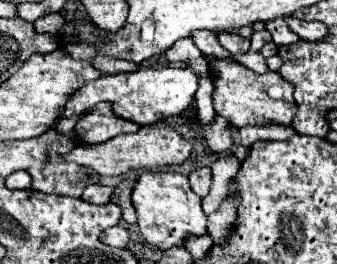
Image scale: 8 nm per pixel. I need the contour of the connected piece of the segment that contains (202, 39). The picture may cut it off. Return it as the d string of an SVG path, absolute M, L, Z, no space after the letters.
M197 31L197 35L193 35L193 43L195 43L205 55L223 59L223 61L227 61L227 63L235 63L233 55L231 55L223 45L219 45L217 35L211 33L211 31Z

